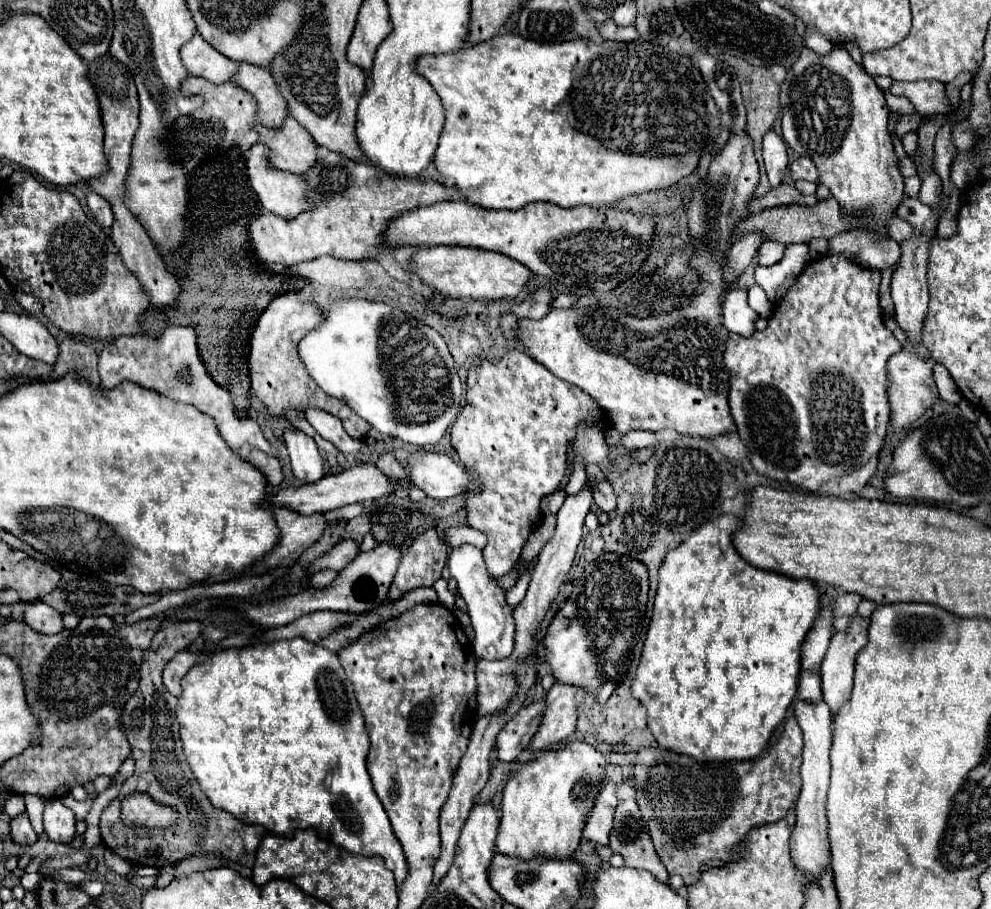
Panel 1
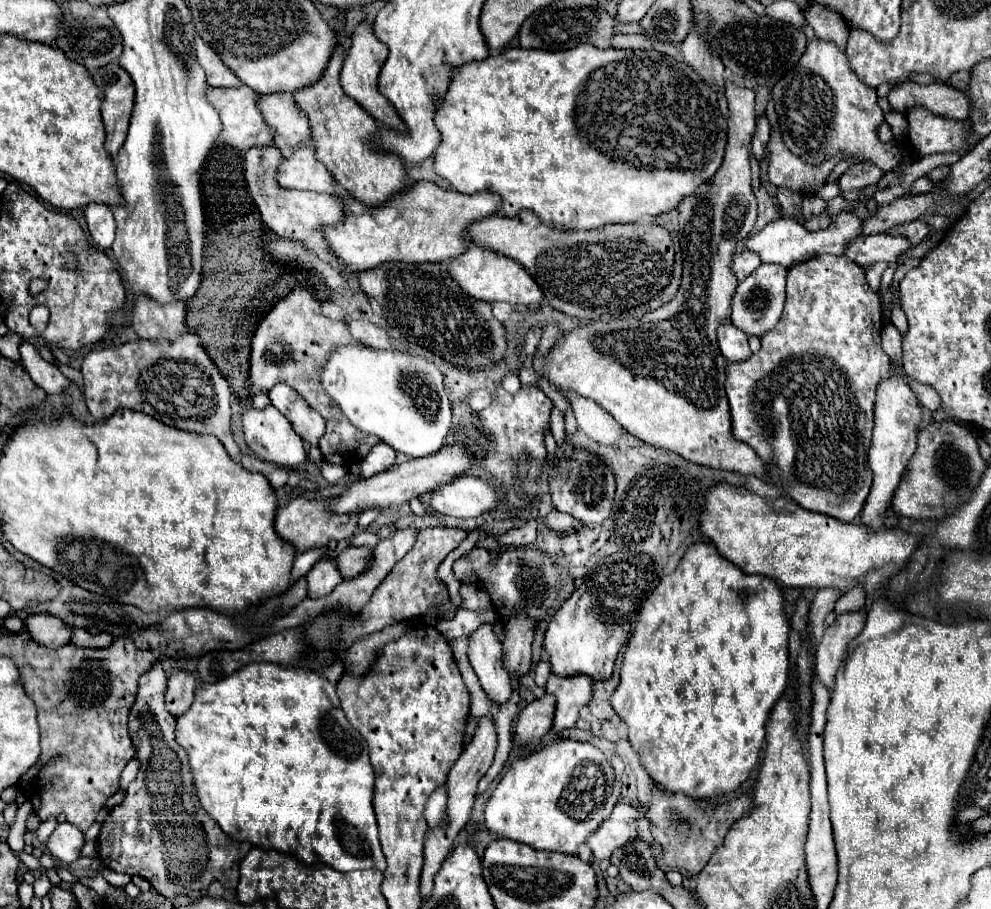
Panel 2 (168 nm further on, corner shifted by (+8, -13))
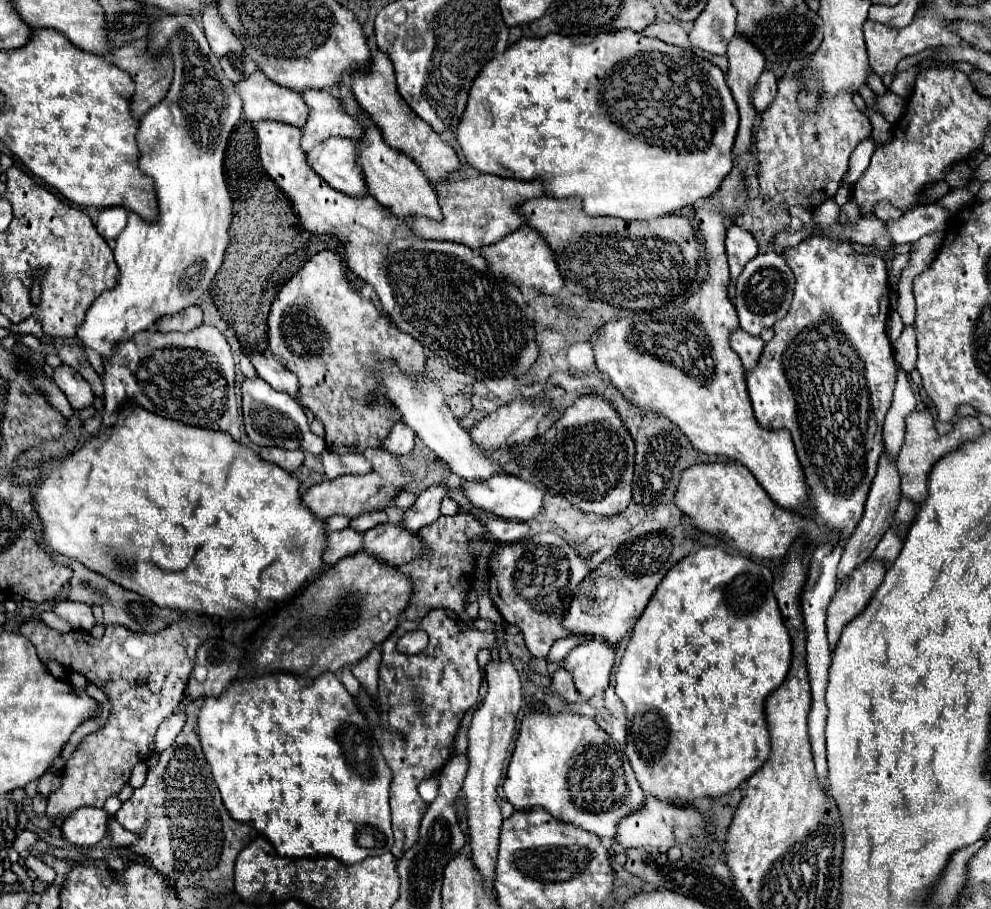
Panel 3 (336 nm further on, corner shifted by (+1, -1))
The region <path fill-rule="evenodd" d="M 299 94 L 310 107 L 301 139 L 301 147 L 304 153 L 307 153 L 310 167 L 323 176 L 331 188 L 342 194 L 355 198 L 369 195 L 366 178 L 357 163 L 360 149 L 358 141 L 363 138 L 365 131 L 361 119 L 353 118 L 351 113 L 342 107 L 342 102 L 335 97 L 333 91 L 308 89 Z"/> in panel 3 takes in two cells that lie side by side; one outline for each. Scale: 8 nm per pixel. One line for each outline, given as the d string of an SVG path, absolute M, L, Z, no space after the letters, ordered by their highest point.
M308 89L299 94L310 107L301 139L304 153L311 152L330 137L350 138L357 142L363 138L365 130L361 119L353 118L333 91Z
M330 137L307 152L307 162L331 188L361 198L369 195L369 191L357 163L359 149L359 143L354 139Z

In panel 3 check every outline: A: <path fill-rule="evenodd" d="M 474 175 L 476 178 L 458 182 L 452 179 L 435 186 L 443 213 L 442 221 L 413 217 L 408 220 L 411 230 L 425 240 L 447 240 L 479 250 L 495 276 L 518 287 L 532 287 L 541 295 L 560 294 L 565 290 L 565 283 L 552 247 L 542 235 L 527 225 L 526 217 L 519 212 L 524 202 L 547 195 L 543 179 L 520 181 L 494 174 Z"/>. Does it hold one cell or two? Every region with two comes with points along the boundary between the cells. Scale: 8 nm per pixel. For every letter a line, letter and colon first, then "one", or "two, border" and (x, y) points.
A: two, border (526, 225), (521, 225), (498, 241), (485, 245), (479, 250)

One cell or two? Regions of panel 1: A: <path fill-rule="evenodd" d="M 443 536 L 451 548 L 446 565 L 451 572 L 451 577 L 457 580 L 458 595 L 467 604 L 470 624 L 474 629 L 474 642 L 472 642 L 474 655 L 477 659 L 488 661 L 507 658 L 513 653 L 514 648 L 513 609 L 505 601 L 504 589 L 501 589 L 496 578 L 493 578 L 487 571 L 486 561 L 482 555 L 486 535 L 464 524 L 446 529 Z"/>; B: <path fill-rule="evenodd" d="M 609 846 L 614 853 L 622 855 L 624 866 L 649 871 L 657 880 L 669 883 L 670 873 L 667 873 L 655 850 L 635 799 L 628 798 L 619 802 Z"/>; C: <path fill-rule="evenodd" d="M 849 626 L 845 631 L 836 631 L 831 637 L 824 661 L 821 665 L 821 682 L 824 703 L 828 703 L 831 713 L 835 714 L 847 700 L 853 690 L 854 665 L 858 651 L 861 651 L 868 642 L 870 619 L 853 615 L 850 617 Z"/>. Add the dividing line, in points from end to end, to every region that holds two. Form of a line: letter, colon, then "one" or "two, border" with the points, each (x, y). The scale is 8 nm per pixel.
A: two, border (451, 549), (463, 544), (473, 544), (481, 550)
B: one
C: one

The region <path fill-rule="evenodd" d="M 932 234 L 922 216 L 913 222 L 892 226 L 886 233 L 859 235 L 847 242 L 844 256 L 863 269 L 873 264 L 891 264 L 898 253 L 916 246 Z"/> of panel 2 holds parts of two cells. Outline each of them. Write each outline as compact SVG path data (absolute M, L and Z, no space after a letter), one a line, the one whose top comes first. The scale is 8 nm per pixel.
M922 216L913 222L892 226L886 233L890 236L906 236L912 244L912 247L918 245L925 239L925 237L932 234L929 226L925 224L925 220L923 220Z
M887 233L859 235L847 242L844 256L861 268L867 269L880 262L891 264L898 253L902 253L911 246L910 241L903 235L890 236Z

